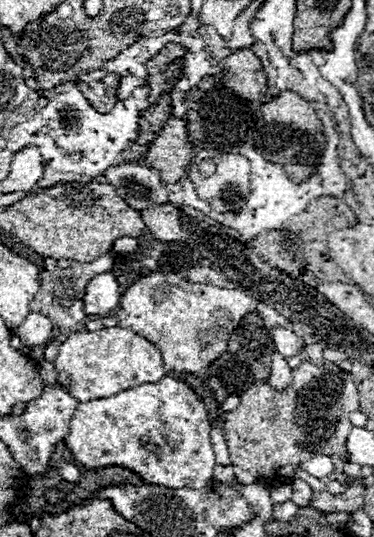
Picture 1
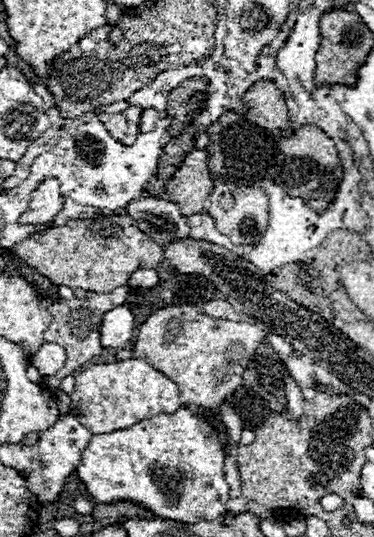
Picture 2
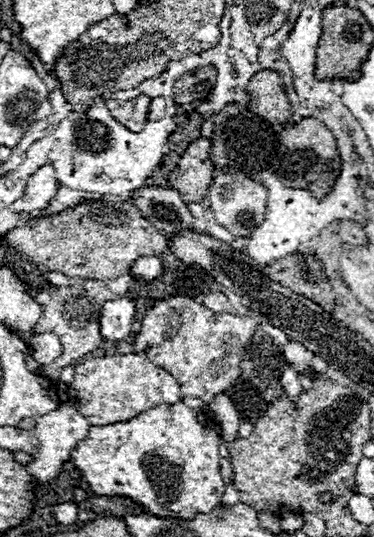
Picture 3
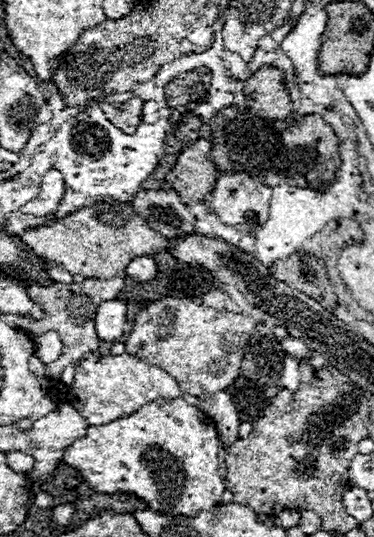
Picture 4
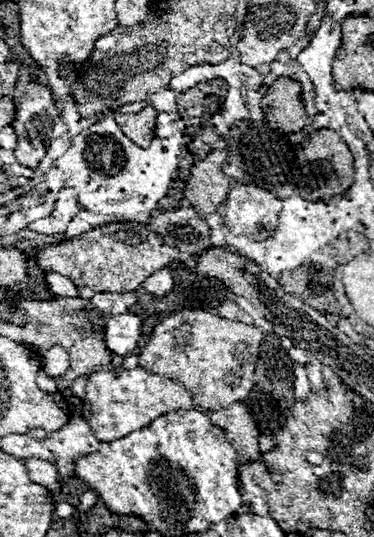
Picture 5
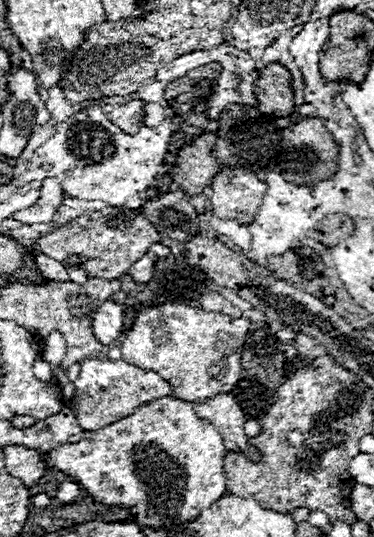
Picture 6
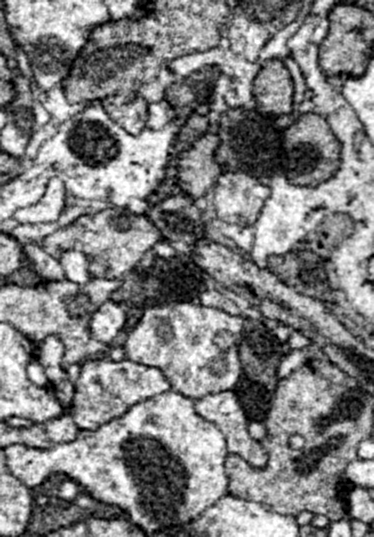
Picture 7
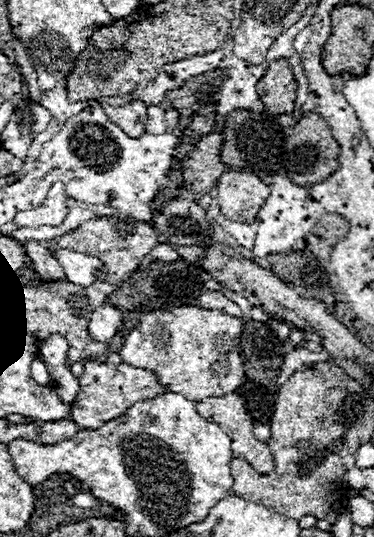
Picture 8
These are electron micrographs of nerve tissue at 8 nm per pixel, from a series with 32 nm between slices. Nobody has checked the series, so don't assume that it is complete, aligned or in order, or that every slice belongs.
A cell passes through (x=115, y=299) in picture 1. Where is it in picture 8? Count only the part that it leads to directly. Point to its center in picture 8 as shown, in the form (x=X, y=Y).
(x=105, y=324)

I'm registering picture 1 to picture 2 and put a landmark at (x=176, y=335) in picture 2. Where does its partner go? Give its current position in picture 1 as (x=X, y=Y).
(x=160, y=302)

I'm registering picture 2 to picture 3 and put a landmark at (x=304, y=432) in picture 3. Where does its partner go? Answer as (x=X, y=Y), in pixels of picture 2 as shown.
(x=307, y=438)

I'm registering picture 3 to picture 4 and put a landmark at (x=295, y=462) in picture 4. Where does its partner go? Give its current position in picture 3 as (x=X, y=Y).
(x=300, y=465)

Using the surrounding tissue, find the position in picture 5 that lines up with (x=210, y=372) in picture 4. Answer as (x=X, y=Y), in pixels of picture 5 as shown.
(x=225, y=384)

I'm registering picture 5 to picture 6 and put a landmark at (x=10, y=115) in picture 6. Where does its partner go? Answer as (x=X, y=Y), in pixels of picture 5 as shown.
(x=26, y=129)

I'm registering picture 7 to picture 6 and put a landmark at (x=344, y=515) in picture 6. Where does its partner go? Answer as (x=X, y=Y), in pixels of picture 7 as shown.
(x=343, y=518)

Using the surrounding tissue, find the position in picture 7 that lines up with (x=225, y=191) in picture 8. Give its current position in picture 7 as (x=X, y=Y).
(x=223, y=193)

